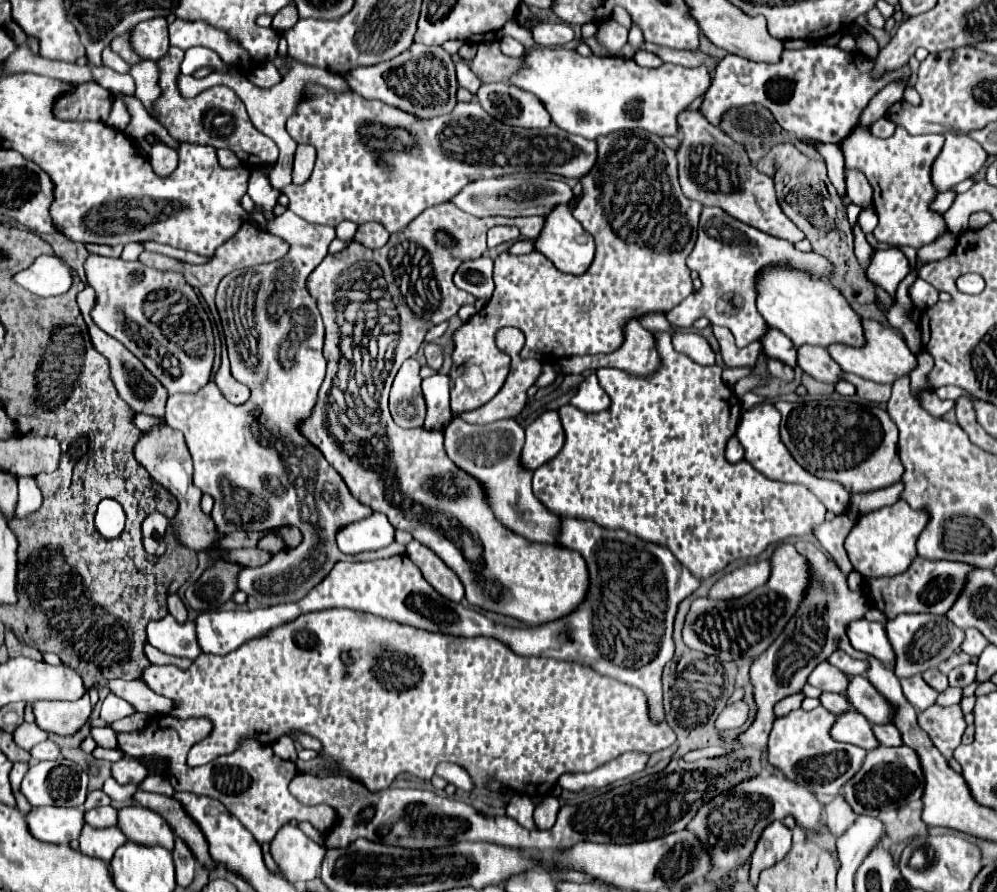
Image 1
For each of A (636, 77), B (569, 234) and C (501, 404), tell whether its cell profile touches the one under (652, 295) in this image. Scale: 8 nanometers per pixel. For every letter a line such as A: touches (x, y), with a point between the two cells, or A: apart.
A: touches (632, 128)
B: touches (593, 254)
C: touches (493, 396)

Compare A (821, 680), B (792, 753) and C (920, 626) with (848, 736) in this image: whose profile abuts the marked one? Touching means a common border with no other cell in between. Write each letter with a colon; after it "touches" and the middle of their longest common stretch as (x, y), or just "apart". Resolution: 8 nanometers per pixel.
A: apart
B: touches (842, 741)
C: apart

